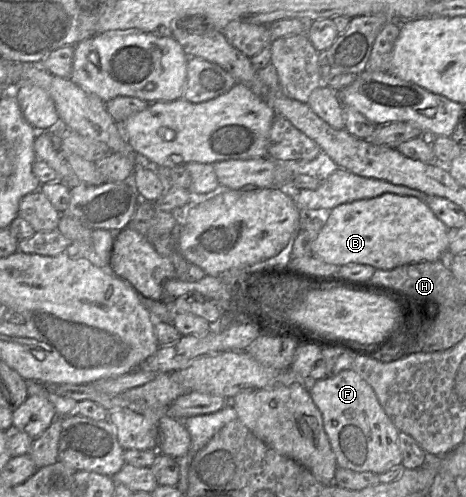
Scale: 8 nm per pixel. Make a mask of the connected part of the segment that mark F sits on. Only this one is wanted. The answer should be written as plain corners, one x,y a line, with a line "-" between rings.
352,369
311,382
309,394
322,415
337,467
381,474
402,463
399,430
380,405
372,387

